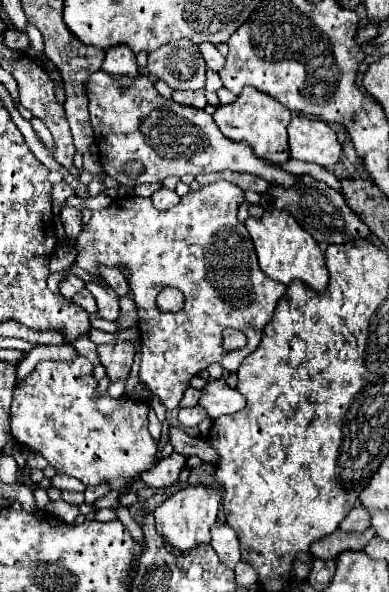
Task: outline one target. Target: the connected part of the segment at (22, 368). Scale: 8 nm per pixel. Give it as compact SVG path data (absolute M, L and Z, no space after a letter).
M71 344L69 346L37 346L31 352L27 352L27 356L17 366L17 382L21 378L27 378L29 370L33 370L33 366L37 366L37 362L41 360L69 360L75 356L77 352Z

